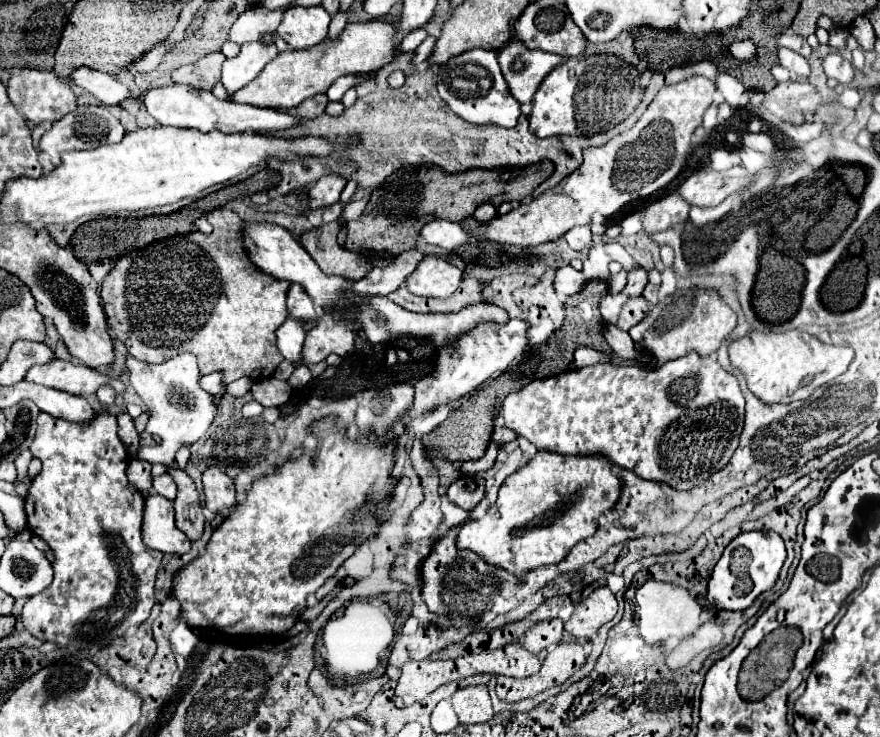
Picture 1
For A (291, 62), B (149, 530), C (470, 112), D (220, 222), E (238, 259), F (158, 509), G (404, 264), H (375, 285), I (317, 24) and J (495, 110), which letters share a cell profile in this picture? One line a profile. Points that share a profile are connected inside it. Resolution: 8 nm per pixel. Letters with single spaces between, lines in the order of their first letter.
A
B F
C J
D E
G H
I

